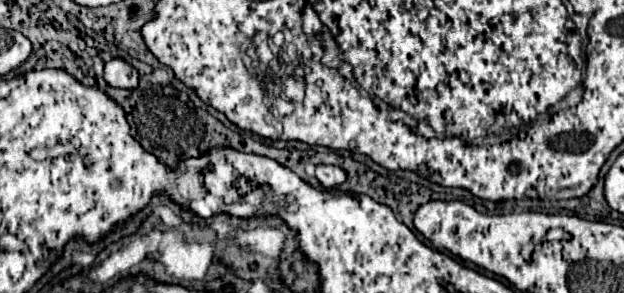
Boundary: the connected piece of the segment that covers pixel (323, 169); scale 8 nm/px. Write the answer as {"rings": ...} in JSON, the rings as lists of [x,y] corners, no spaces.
{"rings":[[[316,166],[316,178],[324,188],[334,188],[346,180],[346,172],[340,166]]]}

